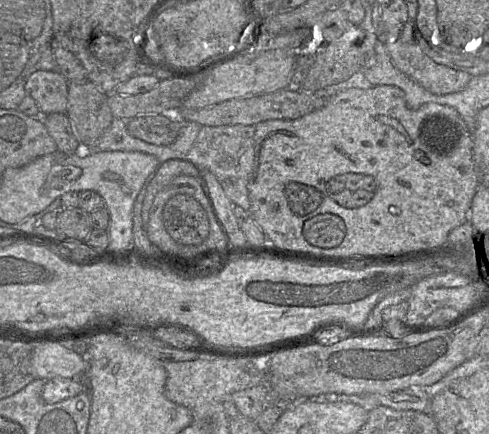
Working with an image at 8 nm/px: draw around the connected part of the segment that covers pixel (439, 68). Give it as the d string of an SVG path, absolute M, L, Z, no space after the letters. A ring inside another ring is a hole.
M415 22L403 26L397 40L386 45L393 65L427 91L446 95L463 90L472 76L463 71L441 65L428 57L415 39Z

